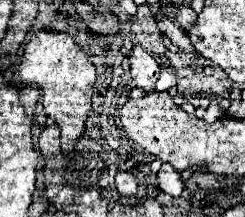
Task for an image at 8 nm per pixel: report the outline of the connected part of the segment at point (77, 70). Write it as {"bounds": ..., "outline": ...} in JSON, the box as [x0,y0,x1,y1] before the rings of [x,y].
{"bounds":[20,30,96,154],"outline":[[[40,30],[38,34],[34,34],[30,42],[26,44],[26,50],[22,56],[20,78],[24,84],[40,88],[46,114],[54,118],[54,122],[60,126],[64,154],[72,150],[88,118],[90,100],[94,92],[94,80],[96,80],[94,64],[88,60],[90,58],[86,56],[86,52],[68,34],[50,32],[50,30]]]}

